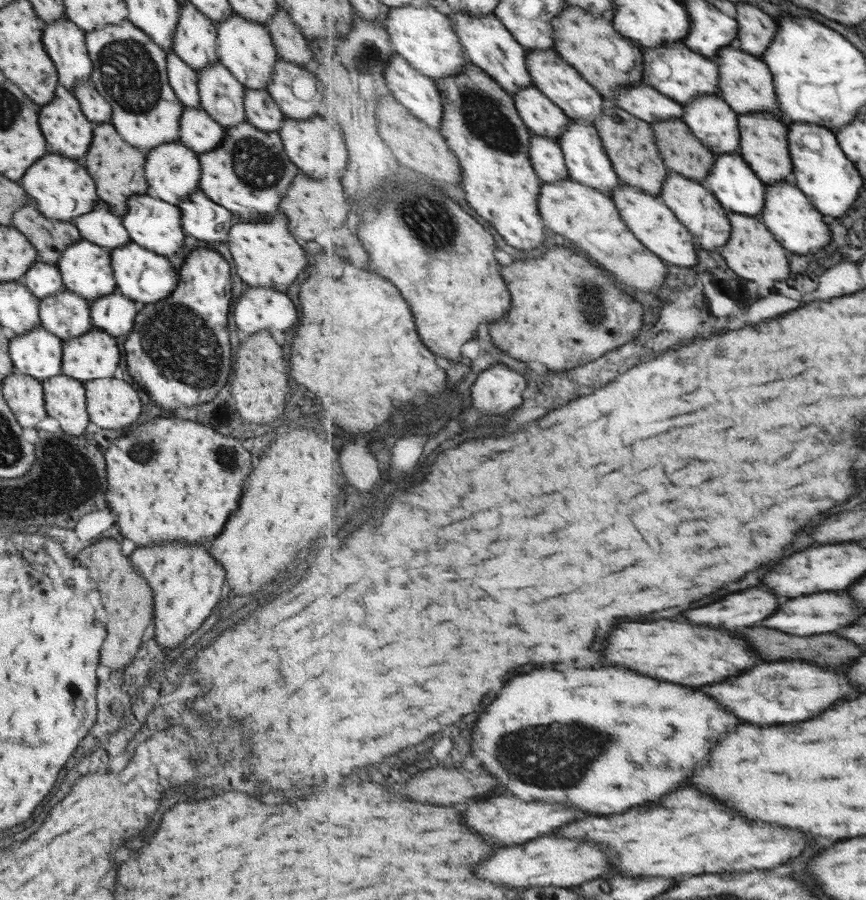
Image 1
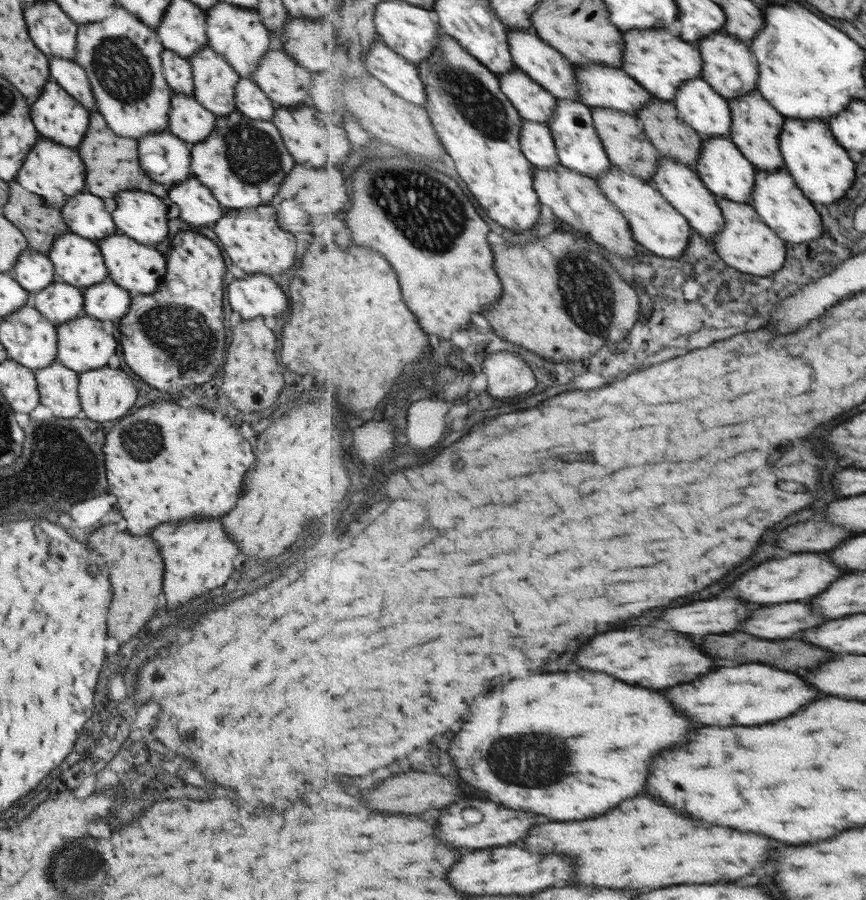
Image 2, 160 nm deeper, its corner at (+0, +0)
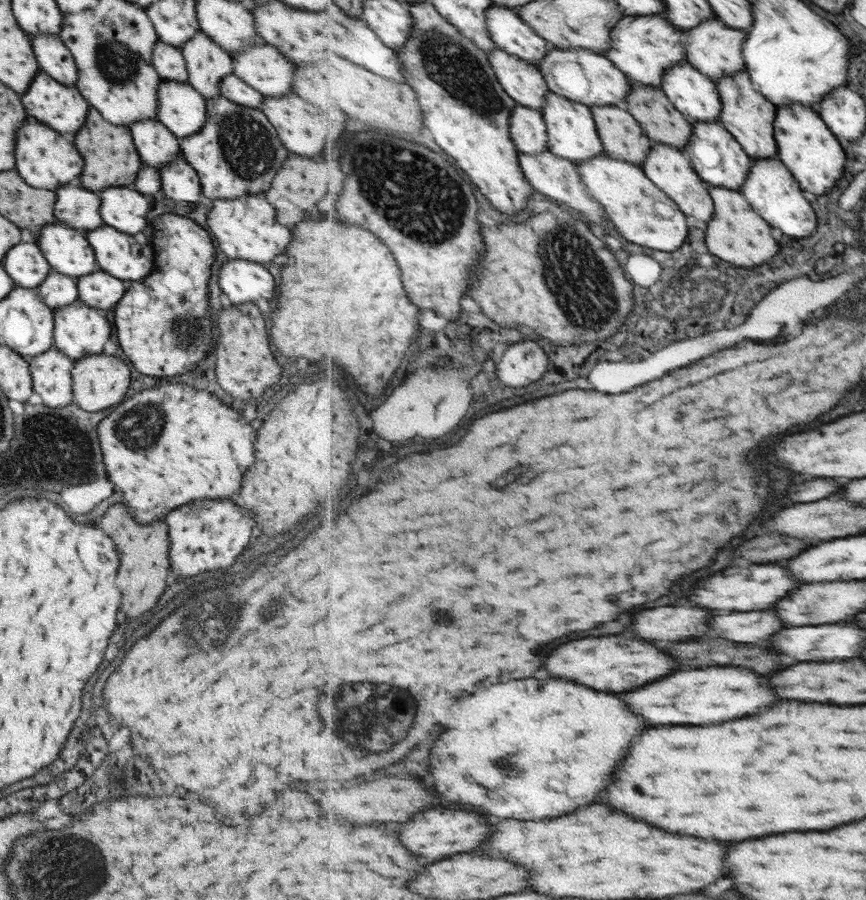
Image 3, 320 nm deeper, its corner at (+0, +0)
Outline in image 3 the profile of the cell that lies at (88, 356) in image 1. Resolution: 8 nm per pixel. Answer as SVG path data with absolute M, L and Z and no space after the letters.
M78 298L67 306L52 311L52 346L73 362L87 355L101 354L109 338L109 322L99 309L83 304Z

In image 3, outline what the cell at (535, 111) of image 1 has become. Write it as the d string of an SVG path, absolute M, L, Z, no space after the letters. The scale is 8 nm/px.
M497 48L489 55L505 92L527 108L543 110L551 92L544 73L530 62L503 49Z

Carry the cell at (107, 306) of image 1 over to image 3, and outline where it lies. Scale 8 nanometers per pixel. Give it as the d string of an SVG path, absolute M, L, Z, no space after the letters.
M101 270L77 277L75 281L77 298L83 304L99 310L112 310L125 290L122 280Z

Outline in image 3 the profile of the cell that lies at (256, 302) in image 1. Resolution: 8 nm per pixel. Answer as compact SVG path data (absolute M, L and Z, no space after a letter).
M227 259L219 267L219 272L216 275L219 289L233 305L257 302L259 298L267 300L267 298L273 296L273 290L275 290L275 282L273 282L271 274L261 264L255 264L255 262L249 262L248 260Z

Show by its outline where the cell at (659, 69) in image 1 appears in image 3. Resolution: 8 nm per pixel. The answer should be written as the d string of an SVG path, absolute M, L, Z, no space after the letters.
M624 15L622 20L612 30L612 43L606 50L606 56L613 60L615 66L625 70L633 80L649 84L651 86L661 86L661 78L665 68L677 64L677 62L688 61L688 51L681 30L677 30L673 24L667 22L667 18L661 15Z

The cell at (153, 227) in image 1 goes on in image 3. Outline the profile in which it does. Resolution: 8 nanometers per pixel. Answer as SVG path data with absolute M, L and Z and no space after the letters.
M105 188L99 192L99 216L105 225L133 235L147 226L145 214L151 208L146 194L127 188Z

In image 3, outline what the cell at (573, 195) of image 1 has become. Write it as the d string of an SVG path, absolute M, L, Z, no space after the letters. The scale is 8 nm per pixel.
M547 149L538 155L520 153L520 165L524 169L524 175L534 188L553 202L574 208L587 223L599 222L599 224L603 224L605 222L607 224L607 221L610 221L604 206L591 194L589 187L584 183L582 175L579 173L577 164L571 160L557 156Z

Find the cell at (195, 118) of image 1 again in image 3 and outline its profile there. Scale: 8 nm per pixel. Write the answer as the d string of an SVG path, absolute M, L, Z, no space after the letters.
M161 79L157 85L156 119L176 137L197 132L205 122L204 98L186 82Z

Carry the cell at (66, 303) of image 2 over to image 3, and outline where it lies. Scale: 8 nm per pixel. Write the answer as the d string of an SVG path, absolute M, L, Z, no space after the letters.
M49 270L36 289L41 302L51 310L67 306L78 296L76 281L53 270Z

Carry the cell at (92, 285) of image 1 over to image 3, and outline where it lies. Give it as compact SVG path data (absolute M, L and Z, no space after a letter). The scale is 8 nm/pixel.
M57 220L39 229L35 243L51 270L59 274L75 280L99 270L83 233Z

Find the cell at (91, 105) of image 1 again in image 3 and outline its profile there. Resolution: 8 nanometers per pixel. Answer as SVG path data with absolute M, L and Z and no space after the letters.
M37 34L30 36L29 43L40 72L65 86L74 86L77 82L77 69L72 55L56 36Z

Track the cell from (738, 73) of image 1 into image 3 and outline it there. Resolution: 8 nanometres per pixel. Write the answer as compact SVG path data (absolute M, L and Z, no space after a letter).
M707 20L699 24L693 32L685 34L685 45L687 45L688 61L700 70L703 74L709 75L715 82L723 77L736 76L737 73L747 69L747 62L744 59L743 42L748 38L748 34L741 30L727 28L719 20Z

